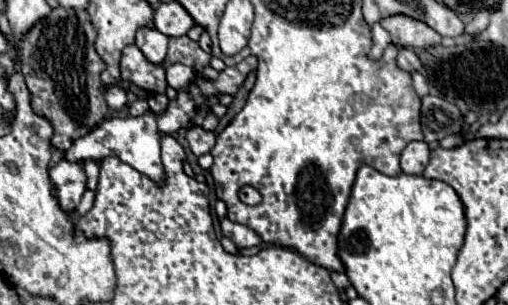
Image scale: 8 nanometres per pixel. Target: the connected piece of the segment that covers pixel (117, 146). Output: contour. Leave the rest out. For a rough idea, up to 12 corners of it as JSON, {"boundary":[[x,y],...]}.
{"boundary":[[197,82],[163,114],[107,118],[65,158],[107,156],[165,184],[161,134],[209,112]]}

